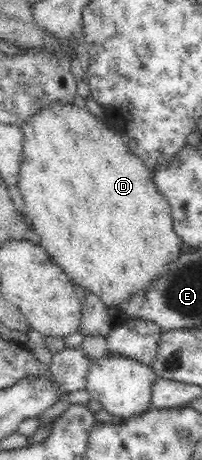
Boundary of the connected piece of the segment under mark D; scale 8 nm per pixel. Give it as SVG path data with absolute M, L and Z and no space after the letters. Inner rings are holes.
M52 102L40 111L38 115L20 127L24 142L22 142L22 162L20 162L17 186L25 202L24 215L29 219L30 225L39 237L39 245L46 249L57 265L63 268L71 282L96 294L106 306L116 308L118 304L126 302L134 294L146 292L158 278L166 274L166 266L174 262L178 254L182 252L183 242L174 230L170 203L163 194L158 192L152 178L152 171L130 150L123 134L111 127L106 120L96 118L88 109L82 109L73 104L64 105L61 102Z

